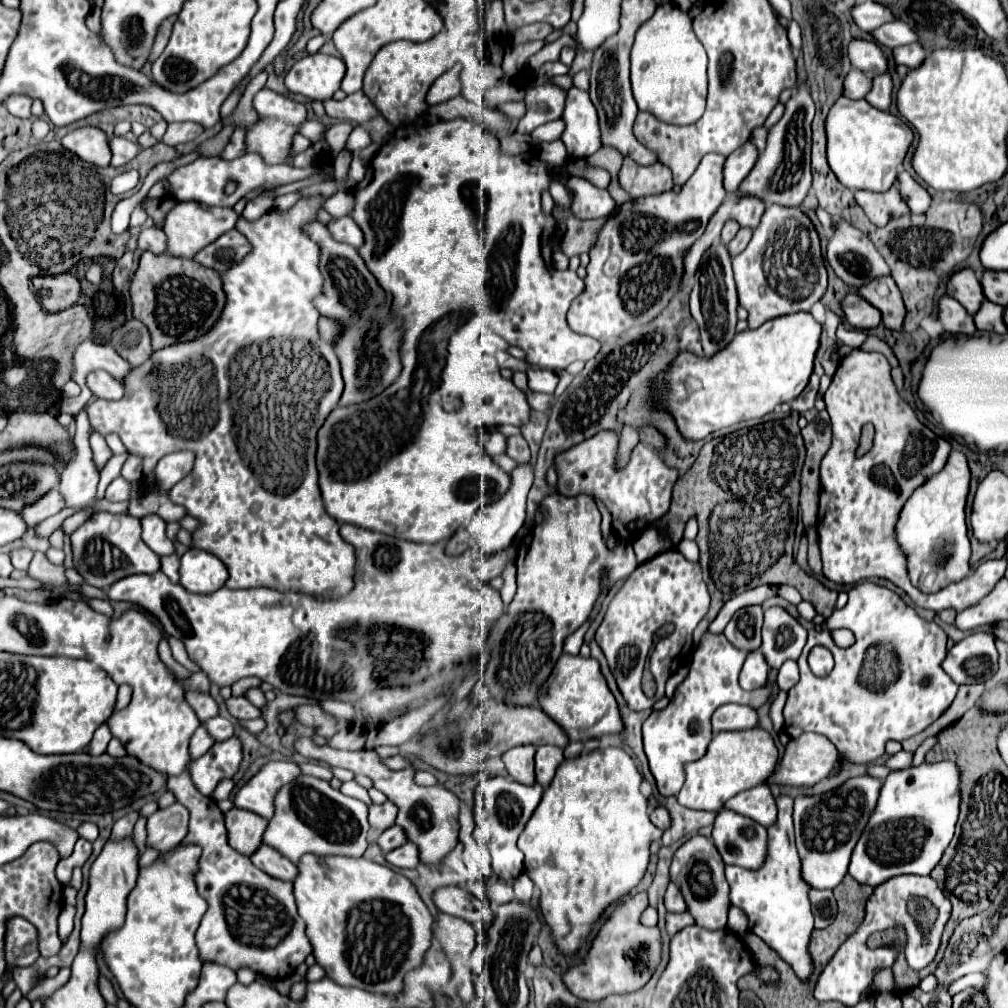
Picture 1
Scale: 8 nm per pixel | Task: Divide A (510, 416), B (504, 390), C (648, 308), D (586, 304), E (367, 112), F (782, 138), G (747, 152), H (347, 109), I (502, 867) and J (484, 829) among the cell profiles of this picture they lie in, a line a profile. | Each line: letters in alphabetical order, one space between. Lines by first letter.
A B
C D
E H
F
G
I J

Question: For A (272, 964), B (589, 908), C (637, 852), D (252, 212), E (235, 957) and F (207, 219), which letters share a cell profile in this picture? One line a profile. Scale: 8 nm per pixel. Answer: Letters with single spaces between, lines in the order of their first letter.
A E
B C
D
F

